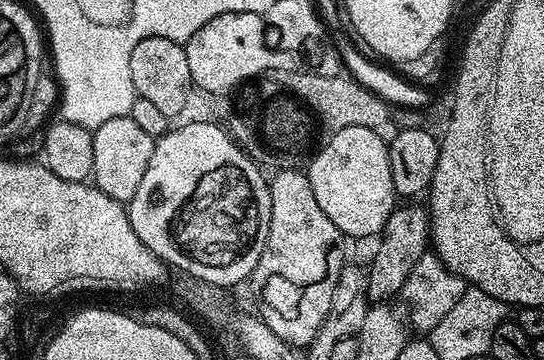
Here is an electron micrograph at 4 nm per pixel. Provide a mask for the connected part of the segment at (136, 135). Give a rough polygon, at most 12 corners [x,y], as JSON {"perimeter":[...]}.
{"perimeter":[[129,115],[92,128],[92,182],[128,204],[154,136]]}

